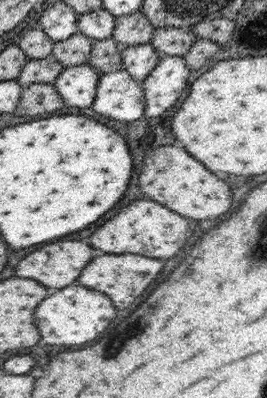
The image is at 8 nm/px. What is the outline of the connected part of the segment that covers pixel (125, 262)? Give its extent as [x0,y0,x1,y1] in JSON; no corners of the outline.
[78,254,164,310]

